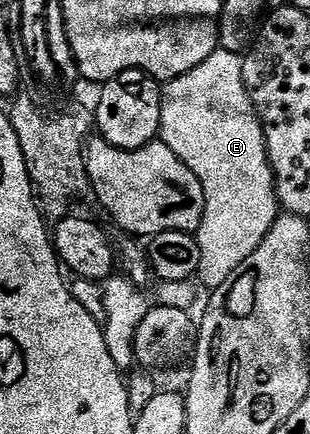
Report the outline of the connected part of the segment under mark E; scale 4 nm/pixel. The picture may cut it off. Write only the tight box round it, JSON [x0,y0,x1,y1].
[161,48,281,290]

